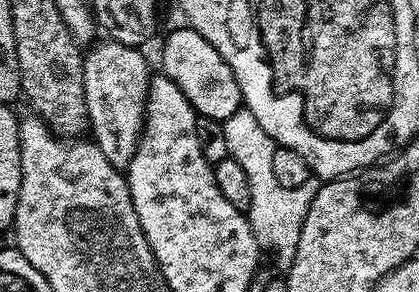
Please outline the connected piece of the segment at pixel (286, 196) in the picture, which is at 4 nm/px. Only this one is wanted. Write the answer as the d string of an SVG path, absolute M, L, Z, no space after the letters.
M247 109L235 111L229 119L223 120L223 124L229 156L242 165L246 178L250 180L250 209L246 214L254 229L256 242L265 252L272 251L280 269L286 269L294 261L302 221L306 221L306 213L310 213L310 201L314 201L321 180L310 178L306 185L298 185L298 189L285 189L278 185L272 168L274 149L278 144L265 133L262 125L258 125L254 113Z

